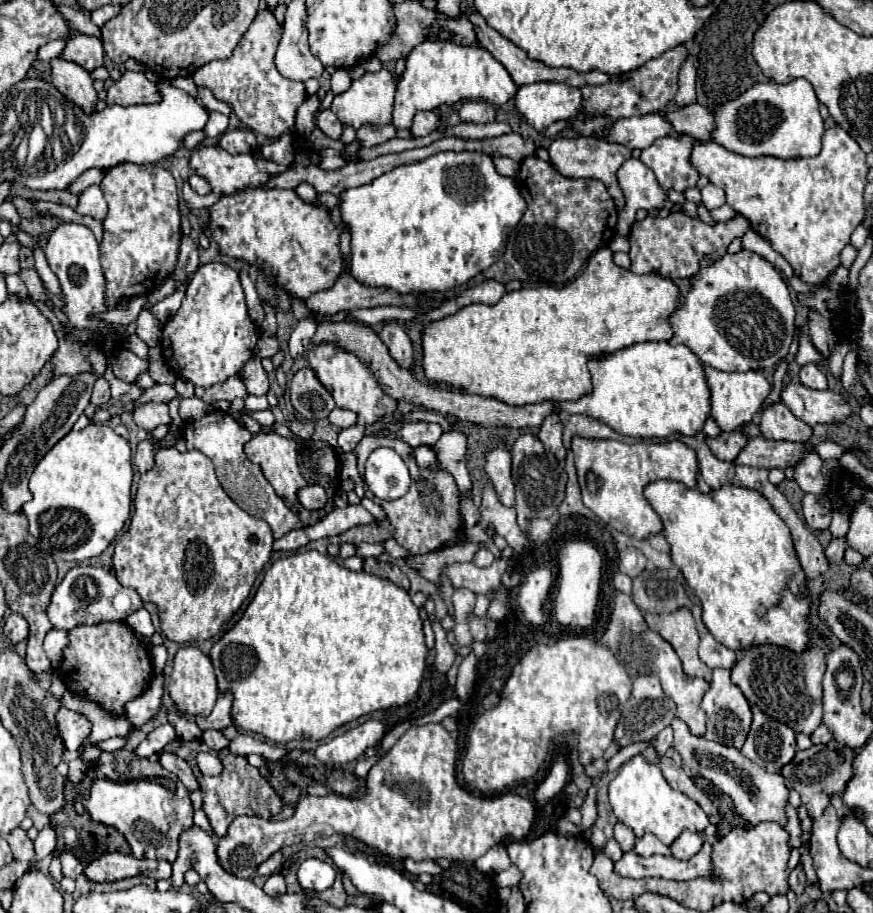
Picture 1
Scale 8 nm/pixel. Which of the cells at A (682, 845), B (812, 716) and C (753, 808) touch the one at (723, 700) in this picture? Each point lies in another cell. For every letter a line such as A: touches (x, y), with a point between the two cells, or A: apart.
A: apart
B: touches (739, 688)
C: touches (721, 743)

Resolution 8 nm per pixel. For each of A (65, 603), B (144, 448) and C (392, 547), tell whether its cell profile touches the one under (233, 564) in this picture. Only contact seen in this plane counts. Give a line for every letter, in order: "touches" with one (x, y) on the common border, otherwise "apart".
A: touches (127, 586)
B: touches (153, 461)
C: apart

